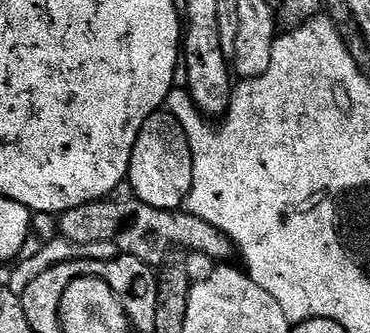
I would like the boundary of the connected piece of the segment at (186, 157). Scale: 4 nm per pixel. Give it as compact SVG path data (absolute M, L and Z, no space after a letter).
M167 111L155 113L141 127L127 168L127 180L131 182L133 196L149 207L182 210L193 183L191 155L189 133L183 130L182 123L170 117Z

